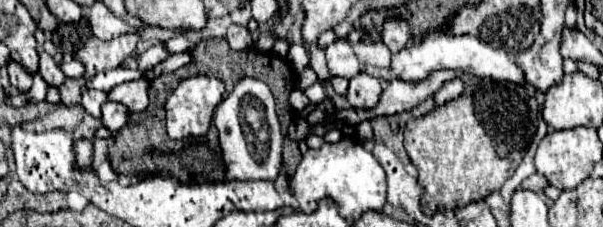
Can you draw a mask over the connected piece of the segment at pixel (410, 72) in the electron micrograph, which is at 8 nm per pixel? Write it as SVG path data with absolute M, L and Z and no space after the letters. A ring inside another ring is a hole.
M448 32L442 34L426 34L422 42L410 42L392 58L394 76L406 82L420 82L422 78L430 76L434 70L450 68L456 72L464 72L476 78L492 78L492 80L508 80L508 82L524 82L524 72L518 66L516 58L506 50L492 48L480 42L474 36L454 36Z

